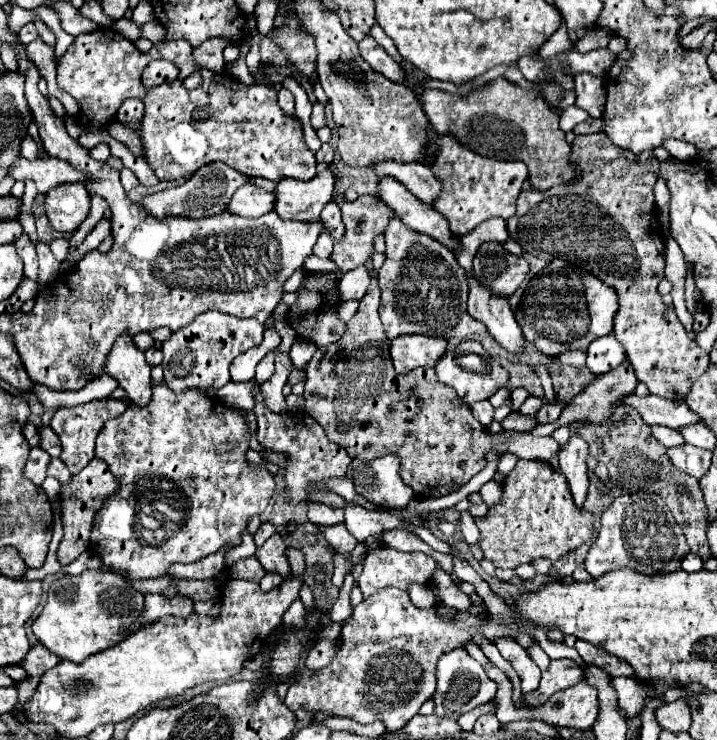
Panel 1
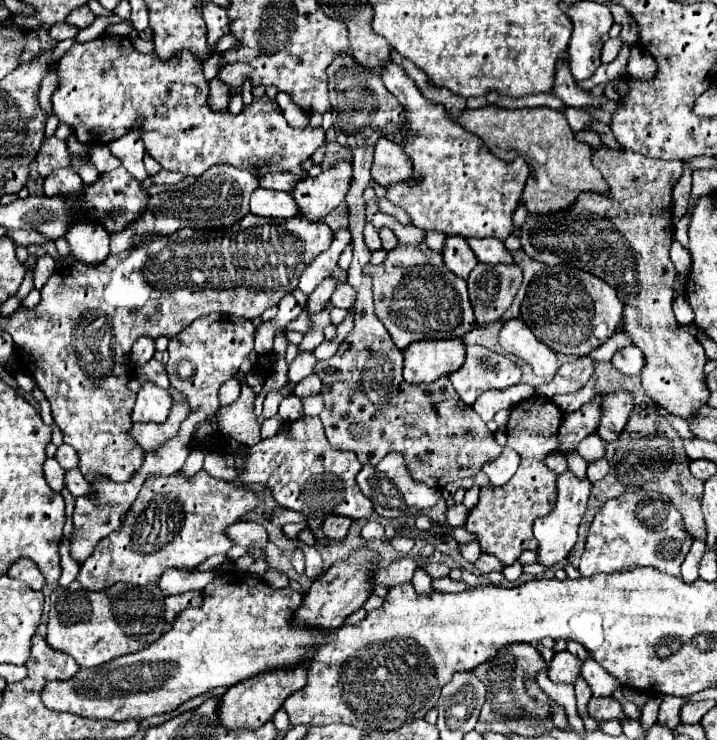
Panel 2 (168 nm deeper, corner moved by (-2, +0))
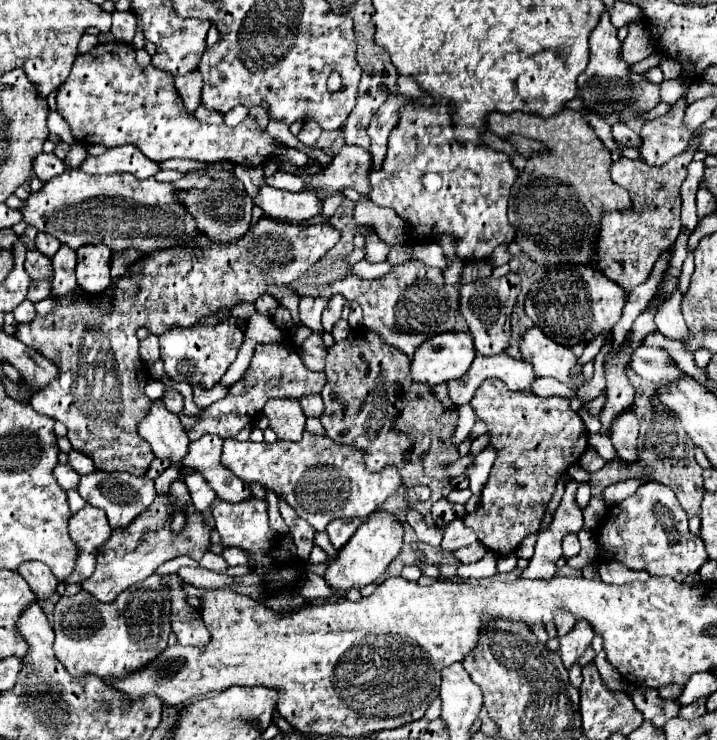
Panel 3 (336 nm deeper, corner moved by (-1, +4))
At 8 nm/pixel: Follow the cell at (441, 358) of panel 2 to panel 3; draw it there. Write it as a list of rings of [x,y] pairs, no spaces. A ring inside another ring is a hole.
[[[442,332],[416,350],[410,372],[416,382],[442,384],[464,376],[474,356],[474,342],[466,332]]]

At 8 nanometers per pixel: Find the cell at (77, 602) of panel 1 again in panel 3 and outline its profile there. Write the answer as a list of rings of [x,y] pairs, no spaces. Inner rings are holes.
[[[152,574],[136,586],[124,590],[112,604],[96,600],[88,592],[60,598],[54,610],[54,652],[72,676],[96,674],[98,678],[122,678],[146,668],[164,652],[170,636],[170,596],[160,586],[160,576]]]

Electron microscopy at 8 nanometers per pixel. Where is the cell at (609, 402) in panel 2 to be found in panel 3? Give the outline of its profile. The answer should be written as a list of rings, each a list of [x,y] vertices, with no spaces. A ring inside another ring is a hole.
[[[632,410],[620,414],[612,424],[612,444],[618,450],[618,458],[626,464],[638,460],[638,418]]]

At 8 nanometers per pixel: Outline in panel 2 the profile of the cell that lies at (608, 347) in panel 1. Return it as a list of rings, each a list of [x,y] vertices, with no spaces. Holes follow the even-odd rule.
[[[625,346],[617,350],[611,358],[611,366],[623,374],[639,374],[643,368],[643,356],[641,350],[635,346]]]

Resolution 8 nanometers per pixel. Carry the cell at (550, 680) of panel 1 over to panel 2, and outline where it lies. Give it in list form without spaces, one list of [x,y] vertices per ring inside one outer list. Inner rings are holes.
[[[555,652],[551,664],[549,664],[549,678],[553,682],[565,682],[565,684],[575,684],[581,672],[581,660],[577,656],[565,652]]]

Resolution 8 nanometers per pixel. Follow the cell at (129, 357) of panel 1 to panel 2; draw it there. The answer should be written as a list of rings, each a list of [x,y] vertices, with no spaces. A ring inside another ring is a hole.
[[[143,382],[135,408],[133,408],[133,422],[165,422],[171,408],[171,394],[163,388],[157,388],[155,384]]]

